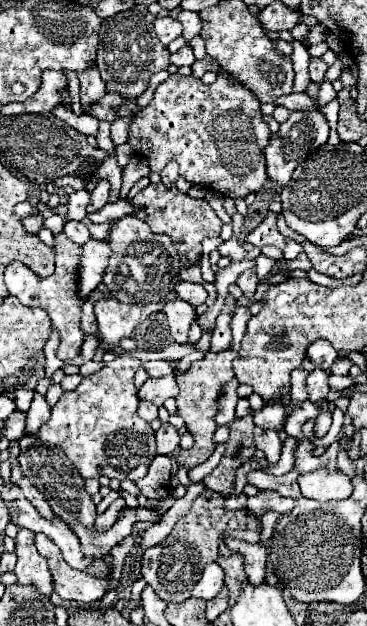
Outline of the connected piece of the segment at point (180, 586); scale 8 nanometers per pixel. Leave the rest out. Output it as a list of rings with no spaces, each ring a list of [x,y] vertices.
[[[201,494],[193,508],[179,518],[171,534],[145,550],[141,560],[141,574],[147,584],[155,590],[155,594],[165,602],[183,602],[191,596],[193,586],[199,582],[203,568],[217,560],[217,548],[223,540],[223,534],[233,530],[261,530],[261,524],[247,510],[227,510],[225,498],[219,494]]]

